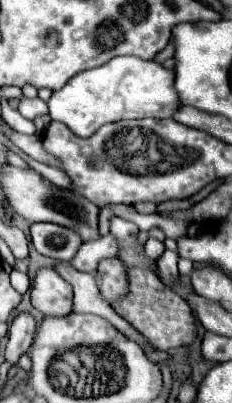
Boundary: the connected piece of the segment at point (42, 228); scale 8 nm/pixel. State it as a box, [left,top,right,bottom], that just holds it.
[31,222,83,260]

